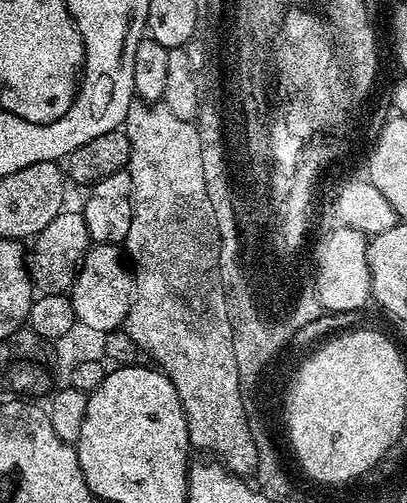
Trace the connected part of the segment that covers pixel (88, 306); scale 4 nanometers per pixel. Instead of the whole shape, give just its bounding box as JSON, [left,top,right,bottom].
[68,244,134,333]

